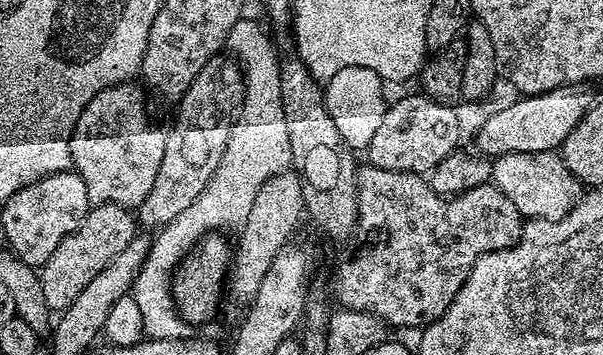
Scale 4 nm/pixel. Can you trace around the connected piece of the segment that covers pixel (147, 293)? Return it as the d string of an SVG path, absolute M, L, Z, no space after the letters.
M243 16L231 28L227 36L224 49L243 67L245 76L245 98L241 102L241 108L233 120L233 127L227 140L227 148L221 157L221 163L217 165L217 171L213 179L209 181L209 188L203 200L191 204L171 220L171 224L160 227L156 231L157 239L154 237L149 246L149 259L143 264L139 276L135 280L131 291L135 304L139 304L139 312L143 312L143 330L150 339L179 338L188 339L191 327L188 322L182 320L173 305L173 291L171 279L173 271L180 266L185 255L210 232L220 231L220 226L236 227L244 219L250 202L257 195L257 190L265 182L270 182L276 174L284 174L293 166L291 156L291 140L287 136L287 116L283 116L283 96L281 95L281 62L277 58L277 50L273 47L271 39L265 35L265 30L250 16Z

